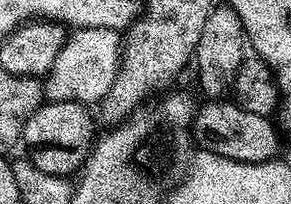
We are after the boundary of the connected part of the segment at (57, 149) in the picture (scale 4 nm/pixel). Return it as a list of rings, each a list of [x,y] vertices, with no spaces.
[[[44,102],[23,125],[22,146],[27,146],[26,158],[31,160],[41,173],[71,177],[87,162],[97,138],[95,123],[86,106],[81,103]]]

